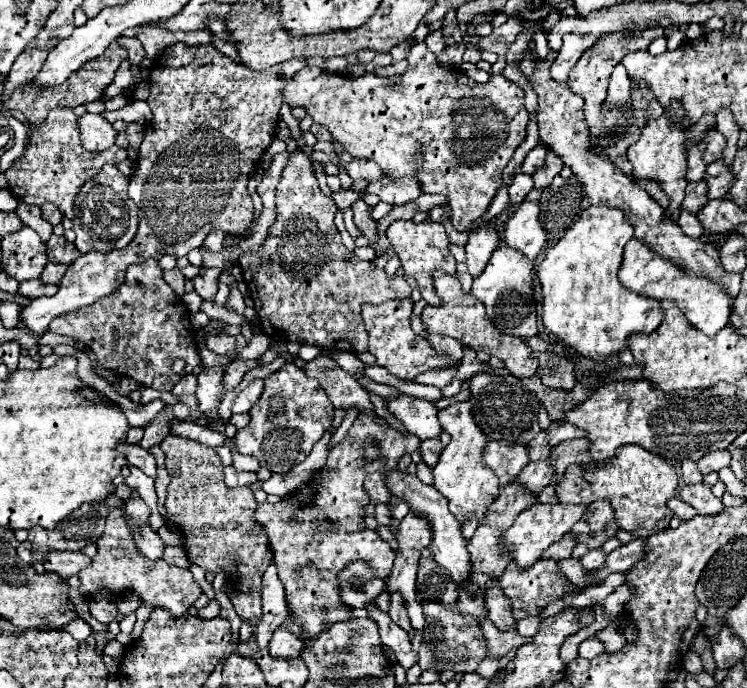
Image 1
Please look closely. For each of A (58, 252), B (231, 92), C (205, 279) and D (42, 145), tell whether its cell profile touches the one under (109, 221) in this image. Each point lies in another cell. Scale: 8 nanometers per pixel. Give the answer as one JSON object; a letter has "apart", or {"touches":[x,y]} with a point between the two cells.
{"A":{"touches":[77,248]},"B":{"touches":[136,229]},"C":"apart","D":{"touches":[87,182]}}

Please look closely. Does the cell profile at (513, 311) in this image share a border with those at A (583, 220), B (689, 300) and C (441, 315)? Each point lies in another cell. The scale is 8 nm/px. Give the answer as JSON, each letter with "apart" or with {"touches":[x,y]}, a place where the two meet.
{"A":{"touches":[534,275]},"B":"apart","C":{"touches":[492,320]}}

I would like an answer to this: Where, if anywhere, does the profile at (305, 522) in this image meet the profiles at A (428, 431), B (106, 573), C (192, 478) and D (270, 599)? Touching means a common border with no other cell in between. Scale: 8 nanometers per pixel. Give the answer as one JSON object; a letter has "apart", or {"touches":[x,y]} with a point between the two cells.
{"A":{"touches":[415,435]},"B":"apart","C":{"touches":[264,532]},"D":{"touches":[283,585]}}

